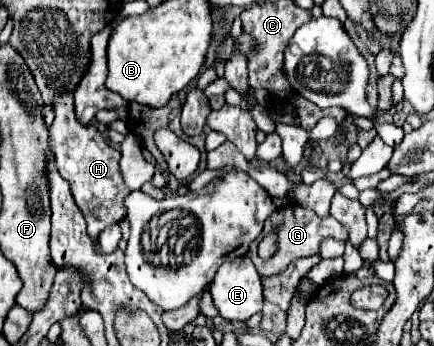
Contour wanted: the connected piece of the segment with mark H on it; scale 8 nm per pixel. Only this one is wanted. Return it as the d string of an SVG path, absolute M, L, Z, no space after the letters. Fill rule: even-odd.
M73 96L57 98L53 110L55 110L55 120L49 128L49 146L55 154L57 170L71 186L75 204L87 220L87 232L91 240L97 240L99 232L105 226L121 222L127 214L123 198L129 194L129 188L125 186L119 170L121 152L111 148L107 138L95 126L91 124L83 126L77 122L73 112Z

